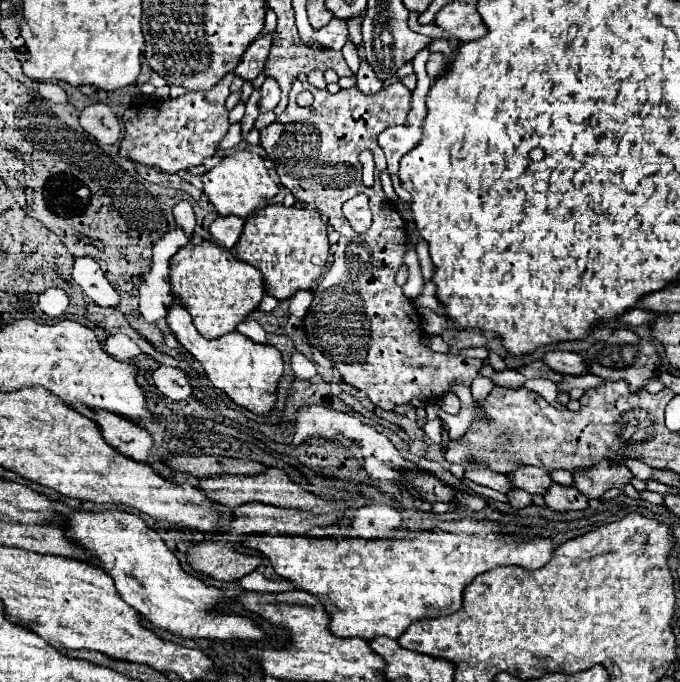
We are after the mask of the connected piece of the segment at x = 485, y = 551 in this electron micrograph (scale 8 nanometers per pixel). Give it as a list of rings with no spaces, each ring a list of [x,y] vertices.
[[[440,532],[432,537],[401,542],[381,542],[381,540],[329,540],[329,538],[301,538],[301,536],[245,536],[245,544],[265,558],[269,558],[277,576],[289,580],[297,590],[305,590],[319,598],[329,614],[329,630],[337,638],[373,638],[387,636],[399,638],[415,620],[437,618],[457,612],[463,602],[465,586],[479,574],[493,570],[497,566],[521,566],[525,570],[537,570],[549,562],[553,556],[553,540],[547,538],[523,538],[509,536],[505,540],[489,540],[479,536],[467,536]]]

